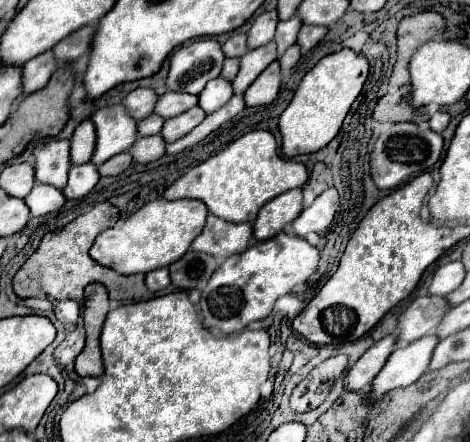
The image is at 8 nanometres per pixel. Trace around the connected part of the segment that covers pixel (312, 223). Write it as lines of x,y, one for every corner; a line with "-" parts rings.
331,187
327,191
323,191
311,207
307,207
295,221
293,221
293,231
299,235
299,237
305,237
307,233
311,231
325,231
335,213
339,209
339,195
337,195
337,189

